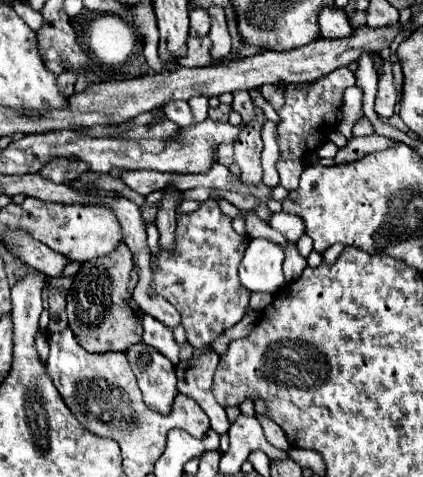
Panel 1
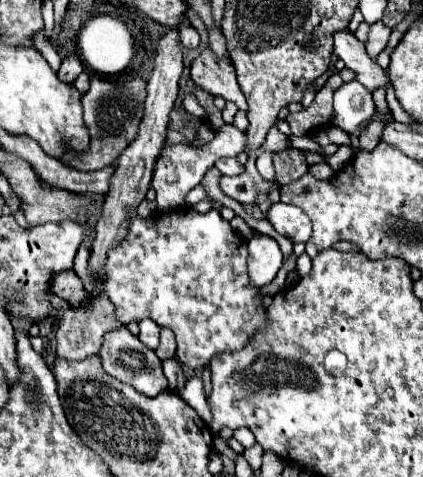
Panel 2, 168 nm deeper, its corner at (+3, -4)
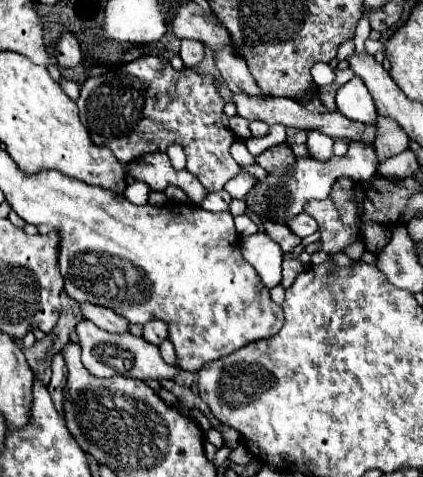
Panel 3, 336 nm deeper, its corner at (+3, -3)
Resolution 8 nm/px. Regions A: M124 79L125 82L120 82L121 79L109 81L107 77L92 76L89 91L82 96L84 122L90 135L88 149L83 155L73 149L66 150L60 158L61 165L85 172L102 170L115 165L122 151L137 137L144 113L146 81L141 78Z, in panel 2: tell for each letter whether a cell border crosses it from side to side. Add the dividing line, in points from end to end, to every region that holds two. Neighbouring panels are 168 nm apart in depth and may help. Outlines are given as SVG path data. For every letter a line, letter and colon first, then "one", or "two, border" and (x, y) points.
A: one

